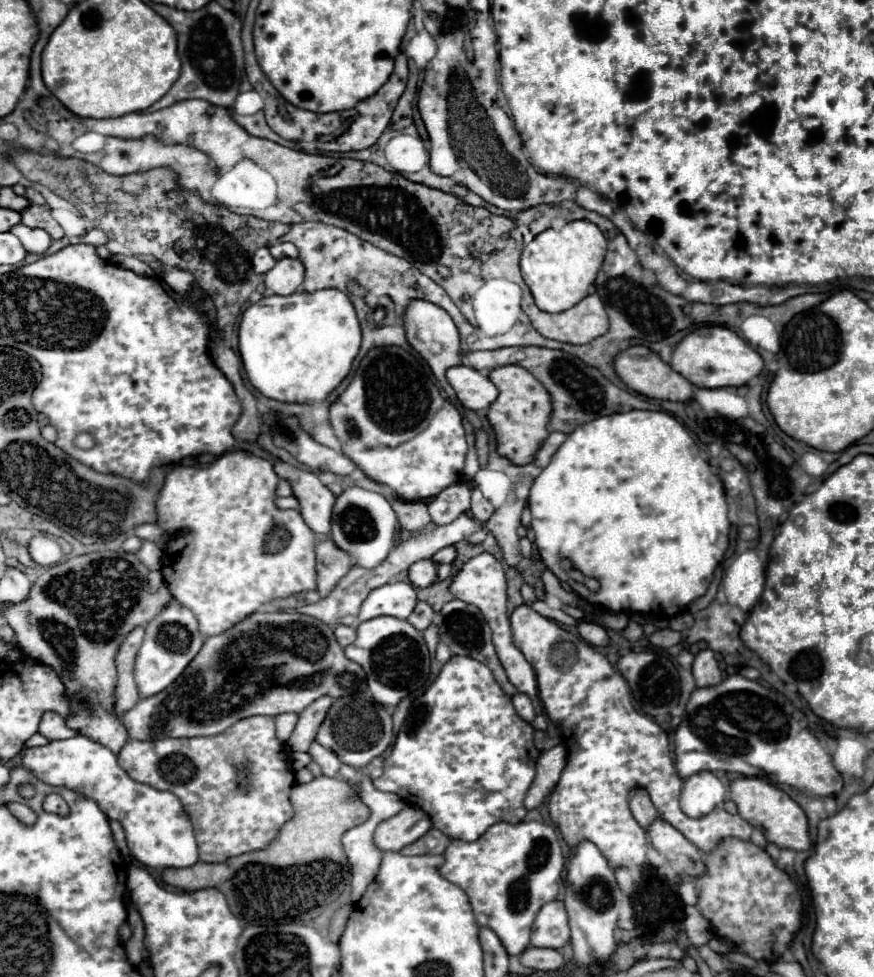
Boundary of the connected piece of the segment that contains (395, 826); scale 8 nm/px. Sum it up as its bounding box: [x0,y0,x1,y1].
[374,805,432,851]

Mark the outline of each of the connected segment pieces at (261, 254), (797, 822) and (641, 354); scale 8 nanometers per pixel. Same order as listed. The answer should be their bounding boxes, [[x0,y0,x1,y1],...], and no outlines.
[[252,247,276,275],[730,777,810,851],[614,345,692,401]]

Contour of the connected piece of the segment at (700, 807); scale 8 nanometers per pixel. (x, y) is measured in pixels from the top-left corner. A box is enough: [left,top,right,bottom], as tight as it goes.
[680,771,726,817]

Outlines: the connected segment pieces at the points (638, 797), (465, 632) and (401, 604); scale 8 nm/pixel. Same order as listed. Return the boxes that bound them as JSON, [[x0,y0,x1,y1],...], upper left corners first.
[[630,789,658,829],[438,599,516,695],[358,583,416,621]]

